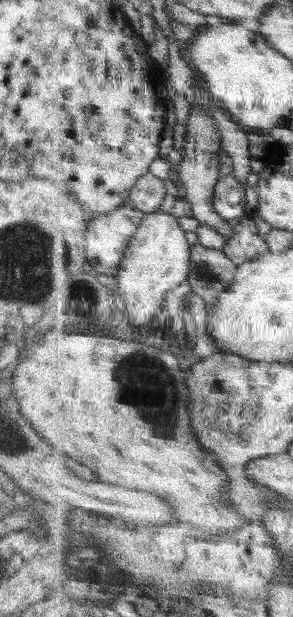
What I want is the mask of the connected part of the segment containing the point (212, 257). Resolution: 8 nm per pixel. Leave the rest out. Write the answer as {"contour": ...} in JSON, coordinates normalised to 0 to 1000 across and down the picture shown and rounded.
{"contour":[[[659,399],[645,459],[655,472],[686,476],[706,489],[751,486],[809,454],[809,429],[758,404]]]}

